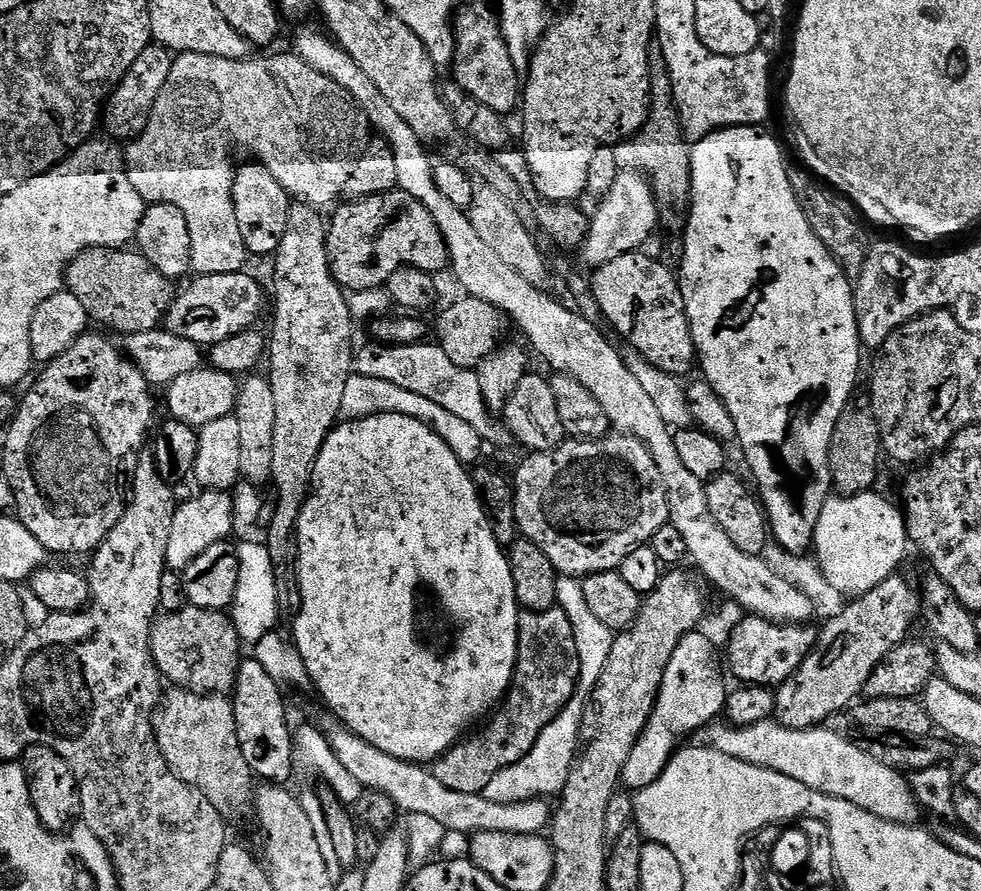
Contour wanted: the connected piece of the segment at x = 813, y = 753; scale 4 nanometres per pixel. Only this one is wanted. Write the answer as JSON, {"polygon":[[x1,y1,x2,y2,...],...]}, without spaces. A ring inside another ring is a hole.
{"polygon":[[771,719,745,728,734,728,727,722,721,722,709,726,705,743,722,754,730,754,730,758,786,774,802,782,802,786,810,786,810,790,854,802,854,806,883,820,895,824,917,823,918,805,908,785,907,775,882,765,865,747,851,744,846,737,831,732,828,726,786,728]]}

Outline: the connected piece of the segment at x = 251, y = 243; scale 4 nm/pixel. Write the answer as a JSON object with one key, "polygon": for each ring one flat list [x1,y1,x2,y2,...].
{"polygon":[[248,162,252,164,239,165,236,168,236,177,232,183,232,197,234,198,234,218,238,218,238,230,242,234,242,242,246,246,249,257,256,256,271,257,282,242,282,234,286,234,286,218,290,207,290,197,286,189,278,184,263,164,259,162]]}

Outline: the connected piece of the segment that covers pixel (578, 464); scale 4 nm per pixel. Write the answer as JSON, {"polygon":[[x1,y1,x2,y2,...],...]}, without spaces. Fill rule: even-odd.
{"polygon":[[607,434,596,440,568,438,565,439,564,443,558,445,553,452,533,452,525,455,525,457,525,460,516,468,516,480,514,476,511,481,516,526,523,539,529,540,546,554,560,576,583,578,599,572,617,571,620,563,630,555,634,548,639,548,651,542,659,528,666,523,668,491,664,485,662,470,658,470,654,458,648,453,646,446,642,442,638,442,638,438,623,434]]}

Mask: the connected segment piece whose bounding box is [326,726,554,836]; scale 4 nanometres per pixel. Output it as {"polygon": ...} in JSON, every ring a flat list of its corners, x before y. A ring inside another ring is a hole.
{"polygon":[[343,726,327,729,326,735,338,762,358,778,361,789,368,789,392,800,404,814,426,814,440,822,449,833,475,834,478,832,501,832,502,834,522,834,539,836,549,827,554,815,547,799,527,800,517,804,490,802,485,796,458,794,458,790,446,790,438,778,427,767,410,764,406,760,395,760,382,750,371,748,361,736,355,736]]}

